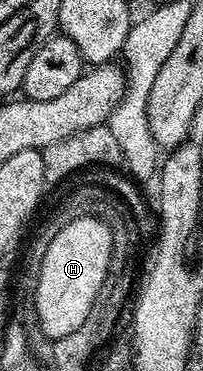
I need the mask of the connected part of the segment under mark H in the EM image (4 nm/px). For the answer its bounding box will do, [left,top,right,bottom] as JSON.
[34,216,111,340]

